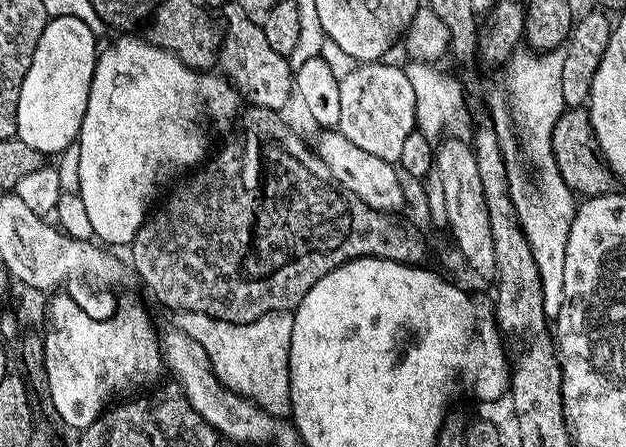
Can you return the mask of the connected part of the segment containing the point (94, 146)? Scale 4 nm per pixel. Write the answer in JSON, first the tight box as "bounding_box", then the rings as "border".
{"bounding_box":[76,37,240,248],"border":[[[118,37],[111,47],[103,46],[99,50],[88,93],[88,109],[84,113],[82,132],[76,140],[76,192],[84,201],[85,212],[92,221],[95,236],[103,244],[113,245],[115,248],[125,248],[133,241],[156,200],[163,194],[162,186],[165,183],[173,184],[179,177],[187,174],[186,167],[197,168],[207,158],[208,151],[202,148],[202,138],[206,131],[201,123],[211,119],[216,126],[222,127],[240,111],[239,92],[234,90],[229,79],[218,73],[210,75],[214,73],[209,70],[194,71],[183,65],[172,53],[145,38],[130,38],[134,37]]]}

